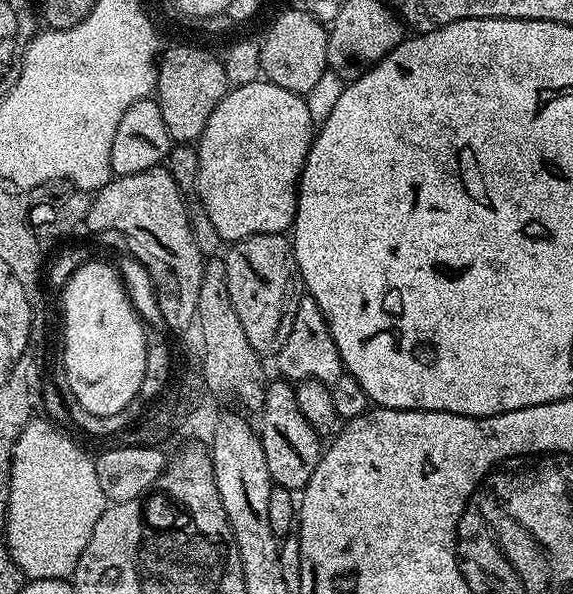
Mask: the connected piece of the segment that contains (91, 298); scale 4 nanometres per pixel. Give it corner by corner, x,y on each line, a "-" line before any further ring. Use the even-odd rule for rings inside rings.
83,263
78,264
70,272
70,281
67,282
69,287
69,293
65,296
65,313
69,317
69,377
71,378
71,388
77,389
77,398
79,403
84,403
87,406
87,411
91,415
99,417
109,417
123,411
128,404
131,404
133,400
138,398
140,391
140,384
143,383
144,375
141,373
142,367
142,355
141,353
145,349
145,338
141,336
141,329
137,329
137,321
133,317
133,305
131,302
125,305
125,298
127,294
121,295
121,287
123,282
119,285
117,283
121,280
121,277
113,277
113,273
109,273
109,269
101,269
101,265
84,265

